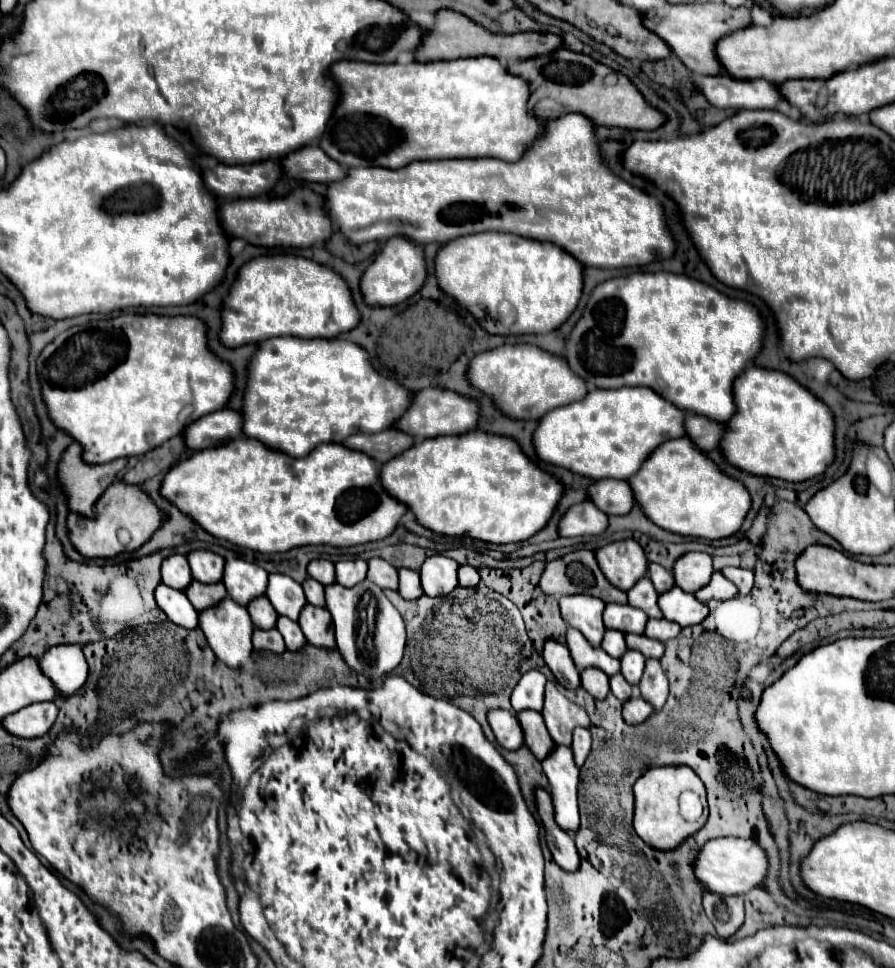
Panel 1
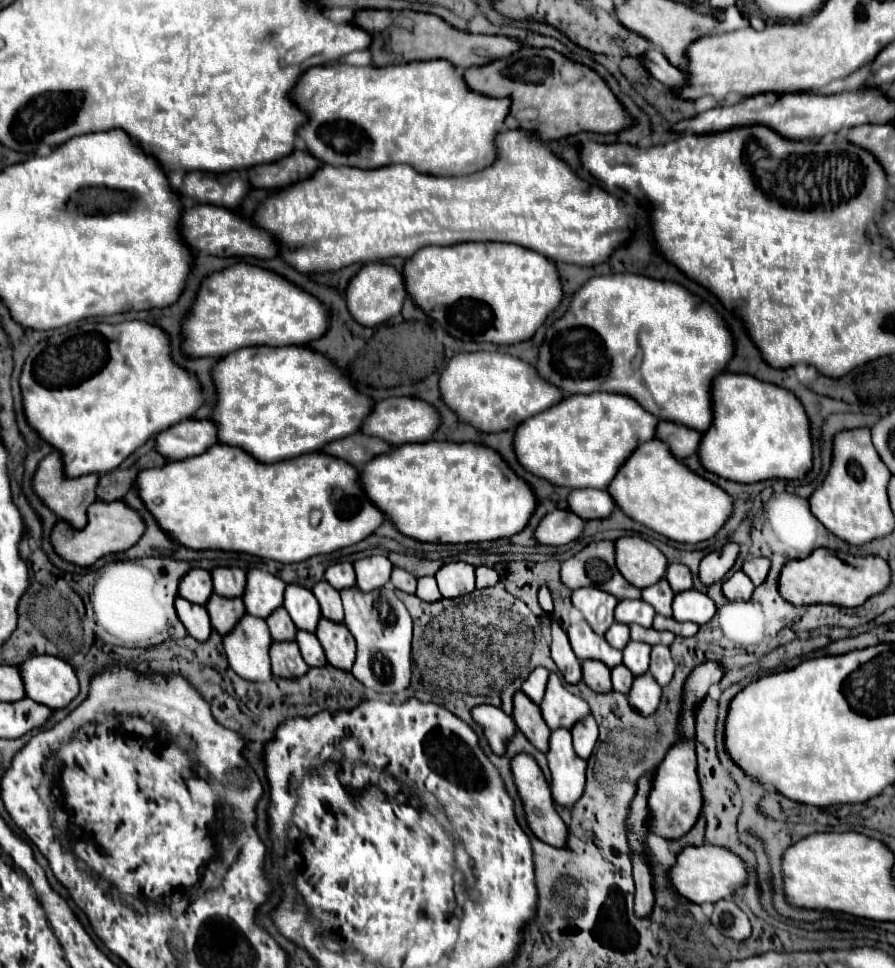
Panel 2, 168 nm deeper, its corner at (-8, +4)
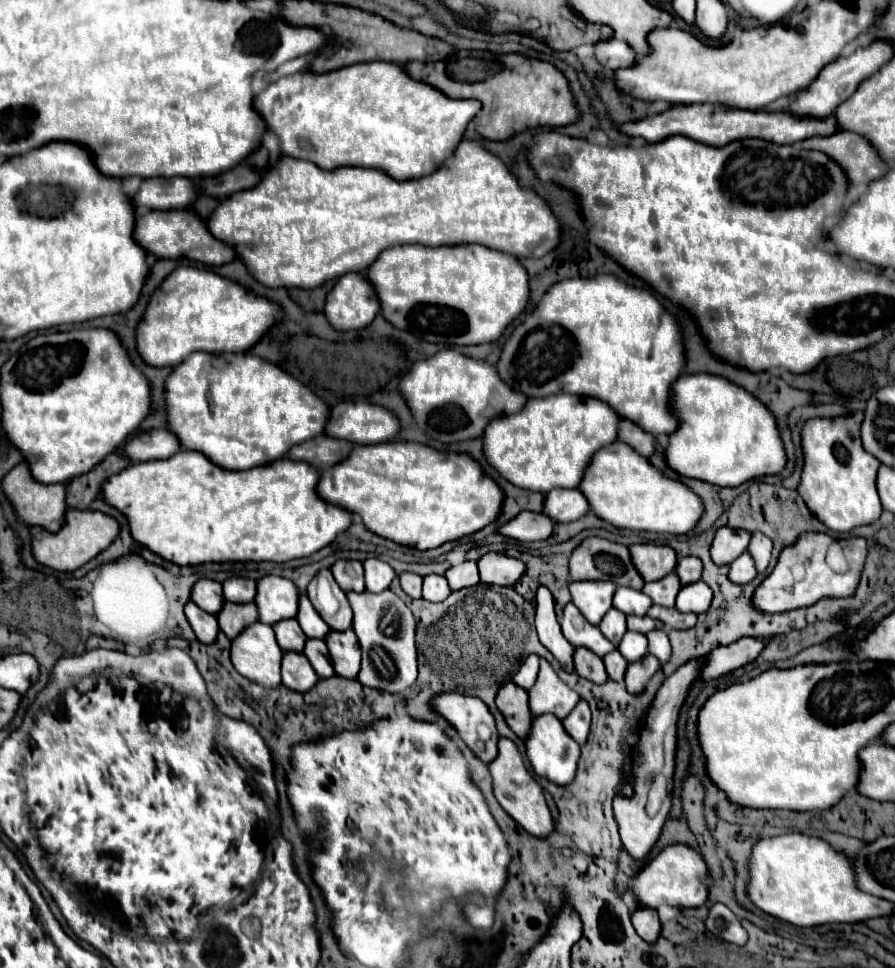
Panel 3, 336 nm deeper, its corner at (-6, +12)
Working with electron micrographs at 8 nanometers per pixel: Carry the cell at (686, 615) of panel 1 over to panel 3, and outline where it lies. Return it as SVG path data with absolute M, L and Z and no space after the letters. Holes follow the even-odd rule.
M699 580L695 584L687 584L681 588L681 592L677 594L675 608L679 612L701 614L703 610L707 610L711 606L711 598L713 598L711 588L703 580Z

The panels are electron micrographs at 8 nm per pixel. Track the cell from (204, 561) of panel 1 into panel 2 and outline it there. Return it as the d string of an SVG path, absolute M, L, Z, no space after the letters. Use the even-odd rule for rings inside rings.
M237 566L215 568L211 570L211 578L213 578L213 588L219 596L225 596L225 598L241 596L245 590L245 572Z

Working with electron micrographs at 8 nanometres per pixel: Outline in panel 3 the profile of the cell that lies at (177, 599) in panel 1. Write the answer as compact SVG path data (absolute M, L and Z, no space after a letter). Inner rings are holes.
M189 602L185 606L185 616L189 620L189 624L193 626L199 642L203 644L211 644L215 642L217 638L217 632L219 632L219 626L217 626L217 618L213 618L211 614L199 610L199 606L195 606L193 602Z

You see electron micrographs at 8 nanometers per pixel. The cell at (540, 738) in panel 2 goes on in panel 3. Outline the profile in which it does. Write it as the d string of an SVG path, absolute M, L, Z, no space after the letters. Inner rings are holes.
M507 682L499 688L495 704L499 712L505 716L507 726L523 740L531 728L531 710L527 702L527 692L513 682Z

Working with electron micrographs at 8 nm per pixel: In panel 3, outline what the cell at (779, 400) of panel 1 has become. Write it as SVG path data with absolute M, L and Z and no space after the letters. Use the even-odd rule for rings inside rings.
M685 374L679 376L675 386L671 386L671 396L675 396L675 414L679 414L679 430L669 434L669 444L663 452L667 468L679 476L703 480L713 486L739 486L747 480L777 474L785 466L785 450L775 426L771 412L747 390L737 384L711 374Z

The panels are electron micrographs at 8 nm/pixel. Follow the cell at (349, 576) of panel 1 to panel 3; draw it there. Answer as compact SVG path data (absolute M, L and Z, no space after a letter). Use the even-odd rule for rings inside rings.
M367 558L363 562L363 566L365 566L365 584L367 584L367 590L373 592L373 594L387 590L391 580L395 578L393 576L395 574L393 568L389 564L377 560L377 558Z

